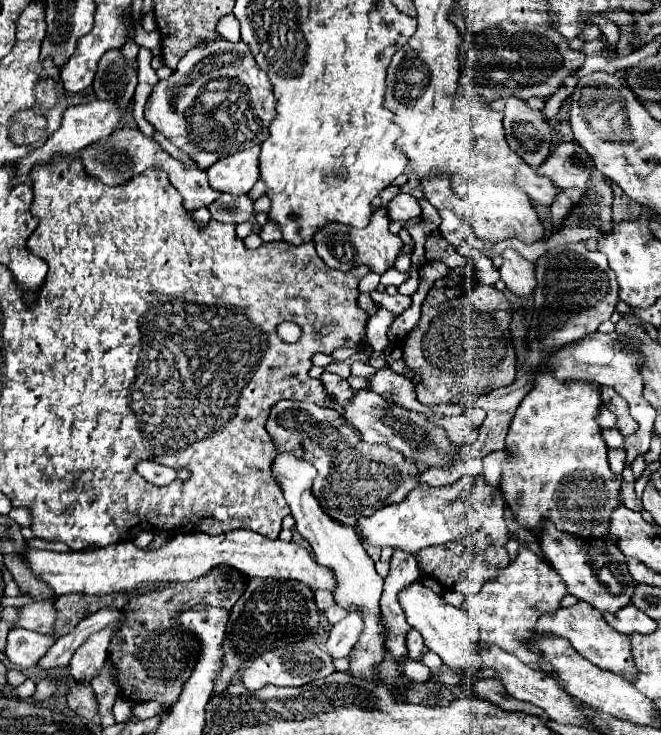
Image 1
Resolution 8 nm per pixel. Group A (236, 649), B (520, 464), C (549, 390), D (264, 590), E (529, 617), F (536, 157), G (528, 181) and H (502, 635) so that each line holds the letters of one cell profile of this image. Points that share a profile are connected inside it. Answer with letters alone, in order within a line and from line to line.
A D
B C
E H
F
G

